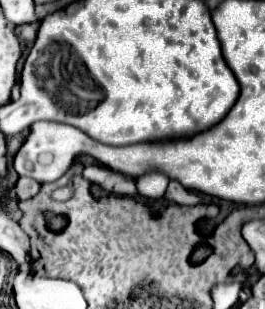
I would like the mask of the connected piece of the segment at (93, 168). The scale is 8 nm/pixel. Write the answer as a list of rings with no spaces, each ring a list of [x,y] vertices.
[[[87,165],[83,169],[83,177],[101,185],[105,191],[109,193],[117,193],[117,195],[129,195],[129,197],[137,197],[137,187],[135,187],[135,179],[115,173],[107,167],[97,167],[97,165]]]

